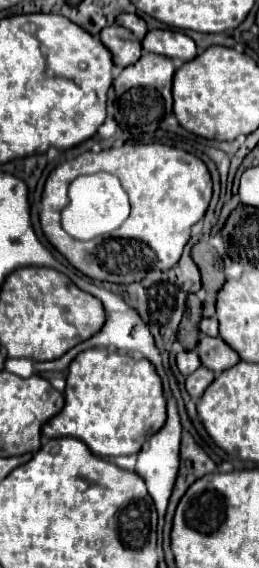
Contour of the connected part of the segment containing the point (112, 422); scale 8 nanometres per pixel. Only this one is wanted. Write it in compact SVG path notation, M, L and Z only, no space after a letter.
M86 349L68 367L64 409L44 427L46 437L76 437L100 457L138 453L142 443L166 421L162 381L148 359L132 359L108 349Z

